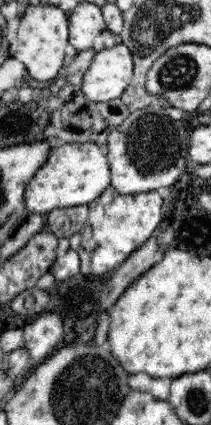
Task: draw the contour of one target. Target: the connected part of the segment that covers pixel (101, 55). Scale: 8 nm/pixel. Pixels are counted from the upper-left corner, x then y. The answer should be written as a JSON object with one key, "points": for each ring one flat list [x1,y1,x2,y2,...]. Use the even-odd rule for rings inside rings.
{"points":[[122,42,99,50,84,73,82,92,93,102,120,98,133,77,133,56]]}

